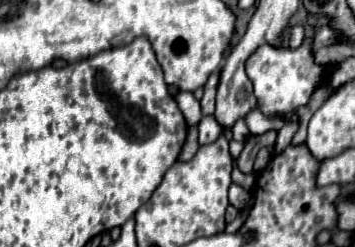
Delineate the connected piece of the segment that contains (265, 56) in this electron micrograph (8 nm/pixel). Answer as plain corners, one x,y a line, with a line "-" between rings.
303,41
303,45
297,51
291,51
287,47
273,49
269,45
259,47
247,61
247,75
253,81
253,91
259,101
259,109
269,117
273,113
287,113
287,119
297,119
293,115
293,109
299,105
305,105
311,97
313,89
323,83
323,67
315,65
311,57
311,41

